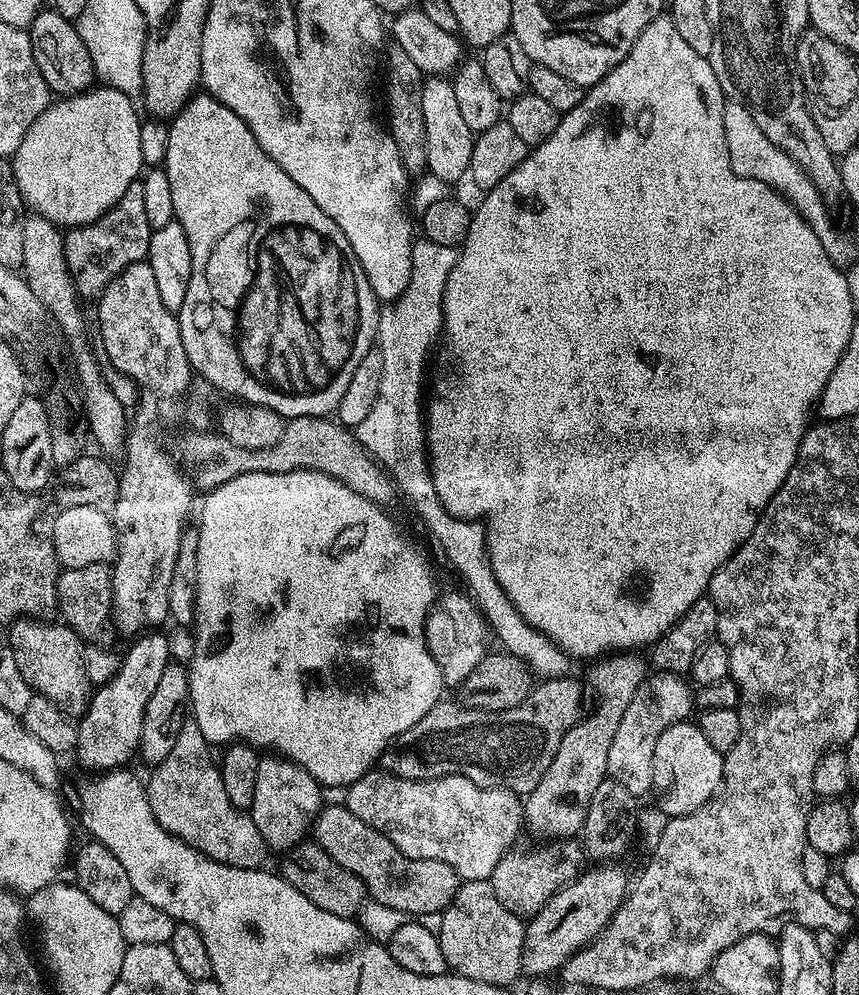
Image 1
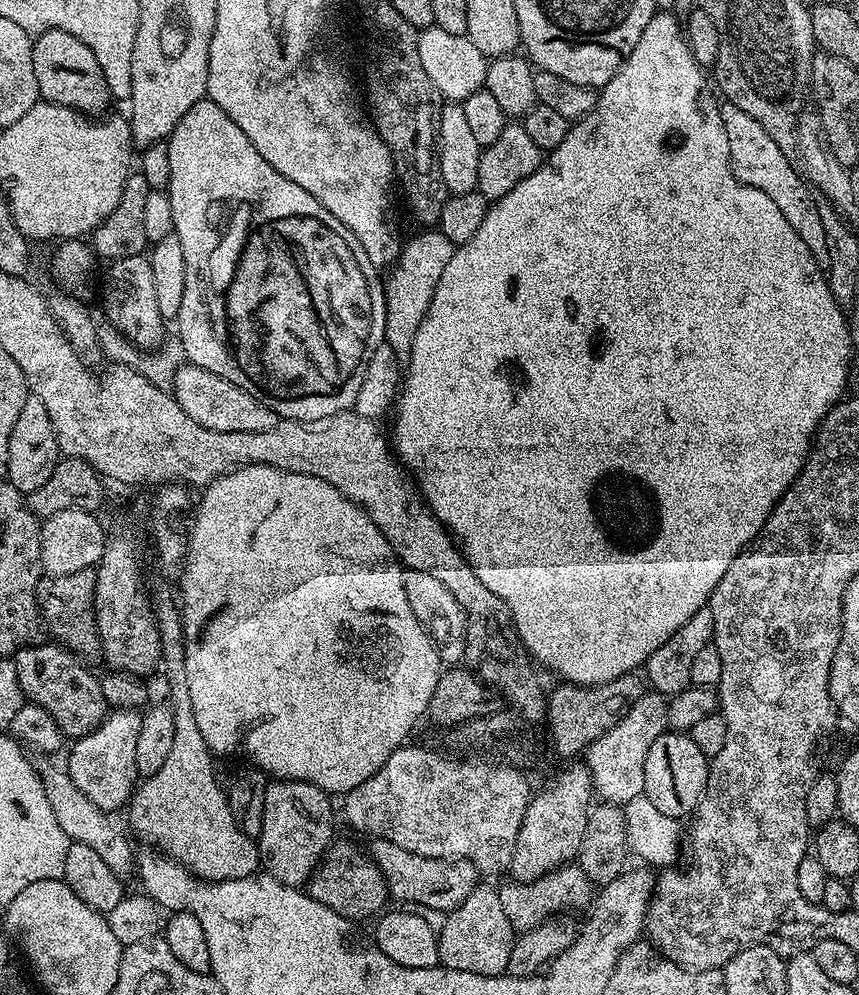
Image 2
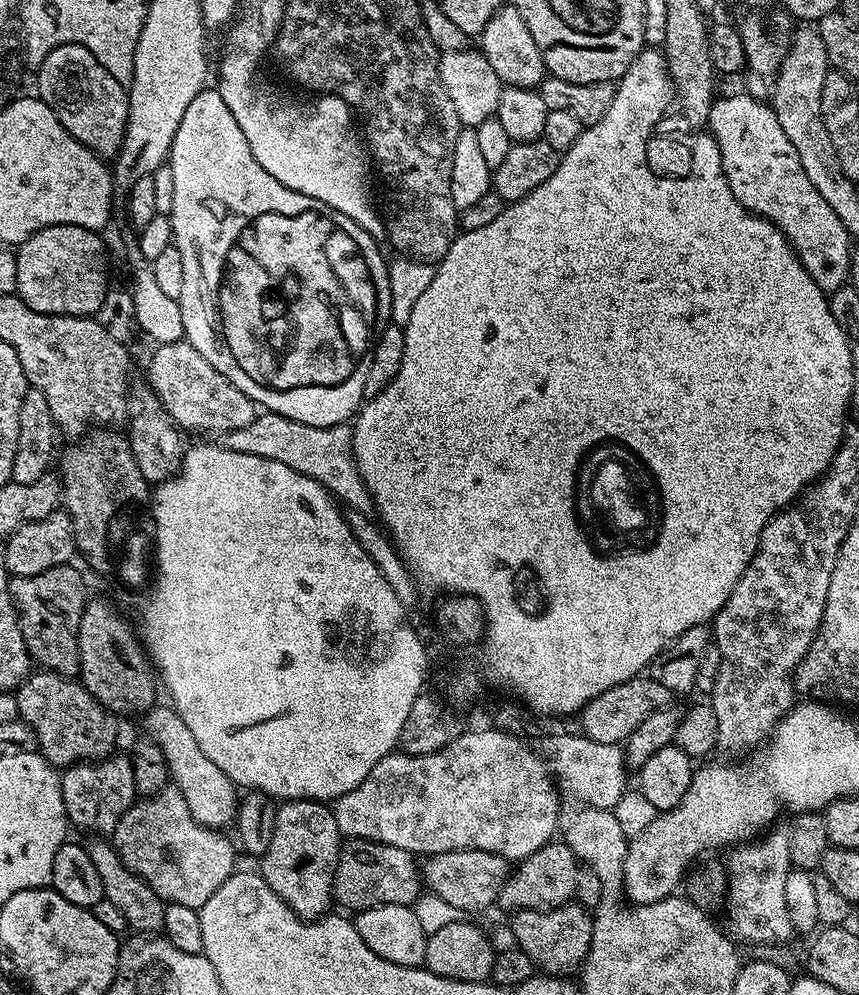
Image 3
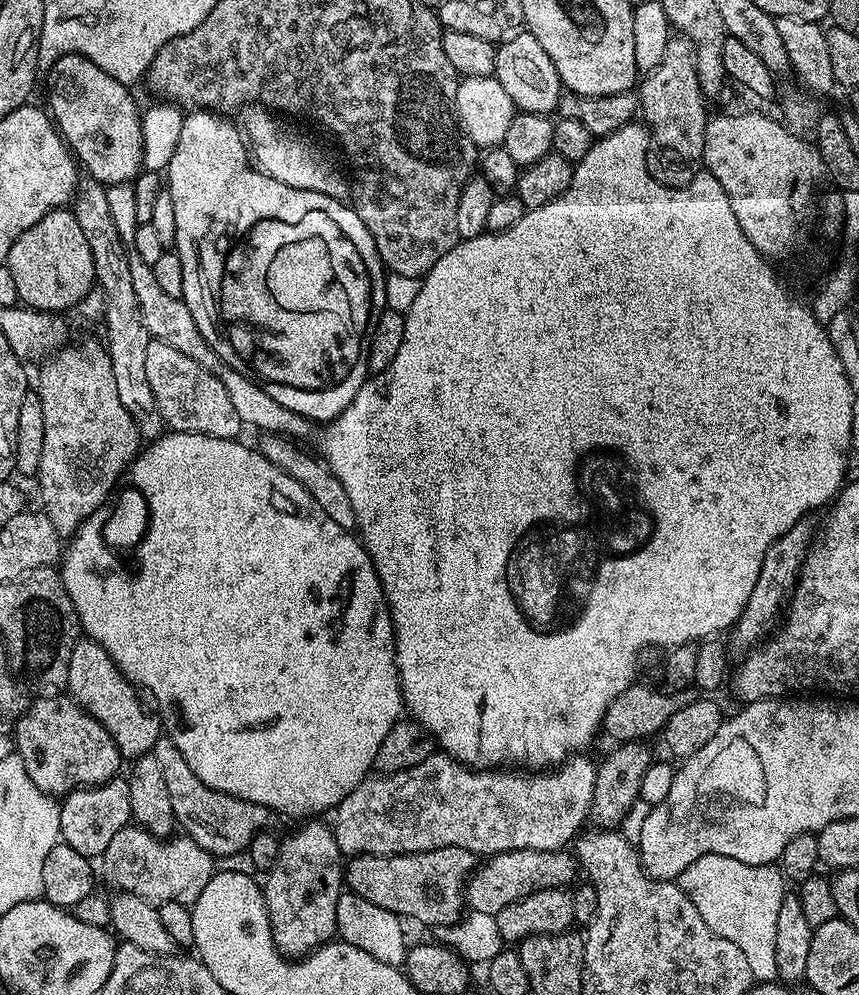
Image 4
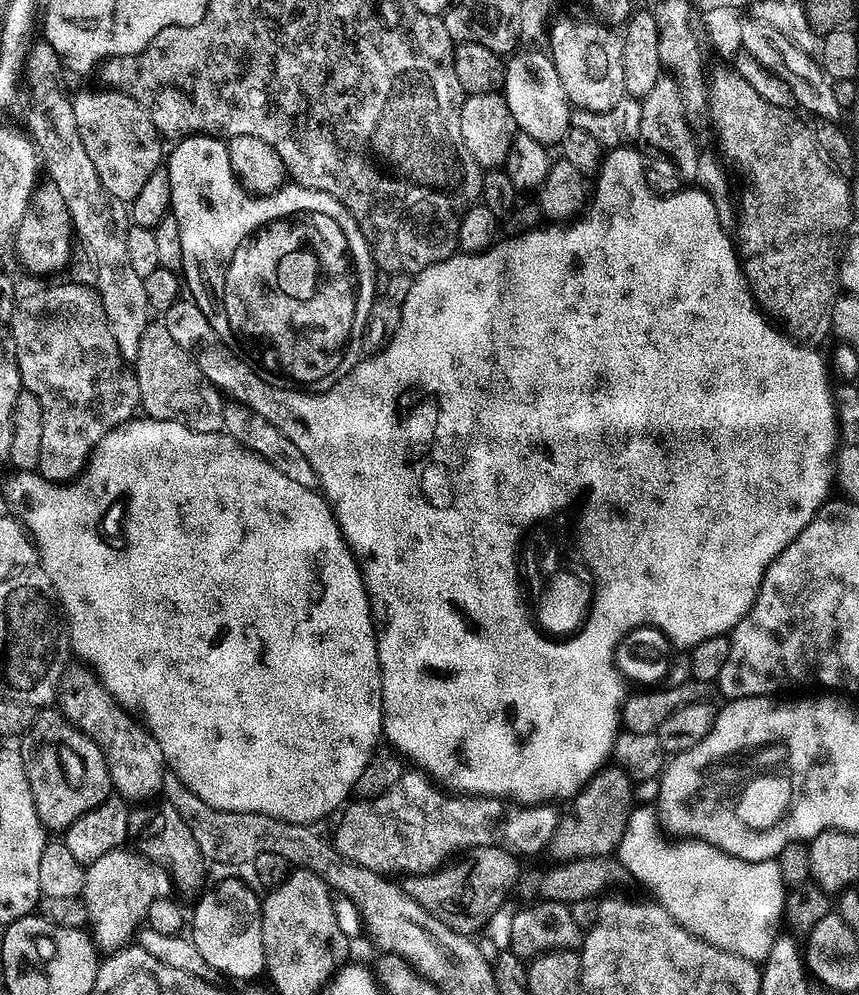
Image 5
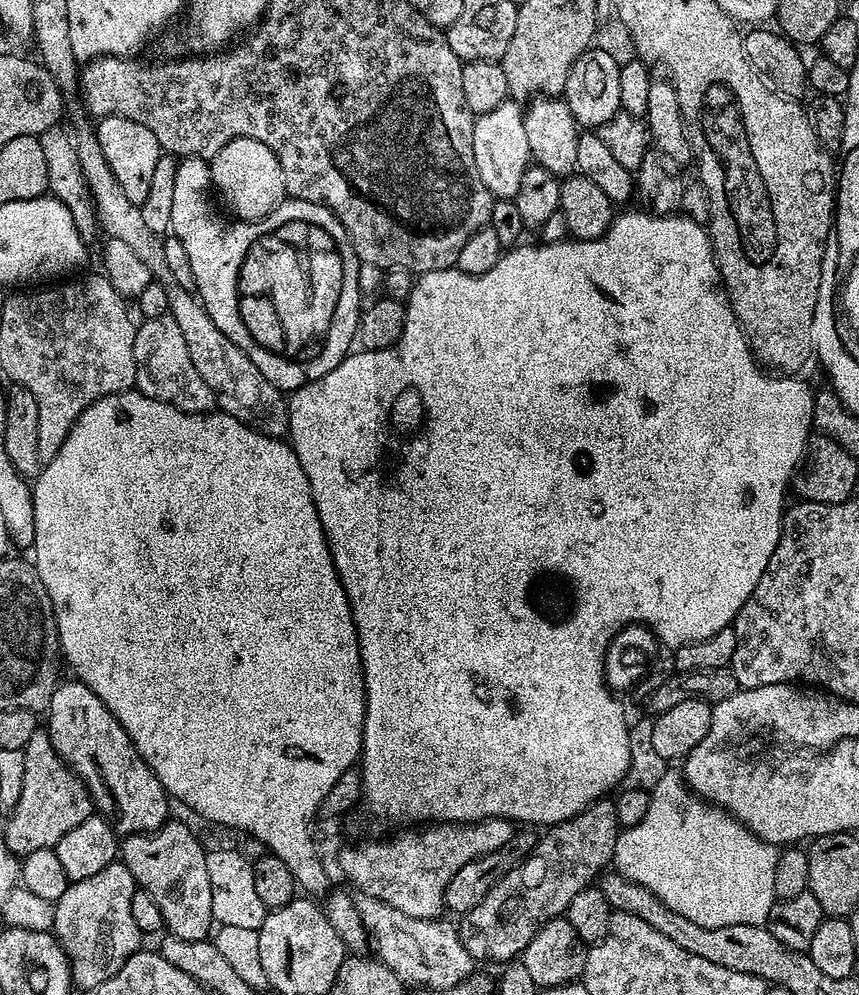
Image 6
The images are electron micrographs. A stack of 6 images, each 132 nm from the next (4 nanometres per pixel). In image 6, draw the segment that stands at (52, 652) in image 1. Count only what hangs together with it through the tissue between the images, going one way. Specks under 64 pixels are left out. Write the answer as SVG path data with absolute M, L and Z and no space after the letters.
M47 731L34 733L23 750L26 770L22 774L22 794L18 794L18 802L10 810L9 816L12 817L2 836L5 846L20 858L29 856L34 850L55 848L69 830L74 830L78 822L86 822L86 818L94 812L88 787L60 757L58 750L54 750L54 742Z

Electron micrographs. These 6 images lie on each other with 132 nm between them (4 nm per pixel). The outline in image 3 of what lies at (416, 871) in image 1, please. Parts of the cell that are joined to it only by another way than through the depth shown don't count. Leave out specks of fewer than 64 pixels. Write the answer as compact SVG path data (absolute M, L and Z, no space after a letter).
M467 848L457 852L440 852L437 856L427 857L422 864L422 880L428 888L444 904L457 908L457 913L472 914L468 912L480 912L497 903L500 891L510 875L509 861L503 856Z

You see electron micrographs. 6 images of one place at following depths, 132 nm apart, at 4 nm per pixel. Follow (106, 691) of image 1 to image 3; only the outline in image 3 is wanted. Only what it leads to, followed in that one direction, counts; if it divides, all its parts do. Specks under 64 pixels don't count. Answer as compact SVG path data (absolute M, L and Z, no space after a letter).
M113 754L104 760L74 764L63 769L60 777L62 802L66 806L68 823L73 829L96 832L97 837L107 837L122 822L122 814L130 810L138 799L134 786L134 770L127 755Z

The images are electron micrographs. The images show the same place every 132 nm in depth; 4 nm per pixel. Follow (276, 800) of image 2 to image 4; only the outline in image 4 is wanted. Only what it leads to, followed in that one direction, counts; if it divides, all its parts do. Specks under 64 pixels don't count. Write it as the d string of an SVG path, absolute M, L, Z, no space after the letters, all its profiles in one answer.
M309 819L293 836L283 837L278 862L262 884L272 940L280 955L289 958L309 956L337 935L335 903L342 893L342 853L335 831L320 822Z

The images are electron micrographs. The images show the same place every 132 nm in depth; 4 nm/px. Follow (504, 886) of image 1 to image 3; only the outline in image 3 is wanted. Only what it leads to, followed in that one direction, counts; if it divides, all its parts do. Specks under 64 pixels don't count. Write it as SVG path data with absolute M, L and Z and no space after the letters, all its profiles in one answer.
M578 903L563 904L554 910L526 910L511 913L515 947L524 952L541 973L561 978L571 977L583 965L592 941L592 917L589 909Z

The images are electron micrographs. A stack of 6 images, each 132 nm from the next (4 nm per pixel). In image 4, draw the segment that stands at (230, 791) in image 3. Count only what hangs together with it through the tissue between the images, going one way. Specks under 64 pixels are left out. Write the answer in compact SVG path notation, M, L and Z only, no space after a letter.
M166 734L161 735L150 755L158 758L158 763L162 766L170 794L170 806L174 806L176 822L183 835L198 842L198 846L202 846L202 850L206 850L213 858L247 853L250 842L257 834L277 827L277 817L272 809L246 802L242 798L234 798L230 794L222 794L206 786L206 782L202 782L202 778L198 778L198 774L190 770L186 758L182 758L182 754L178 752L178 746L174 746L174 742Z

